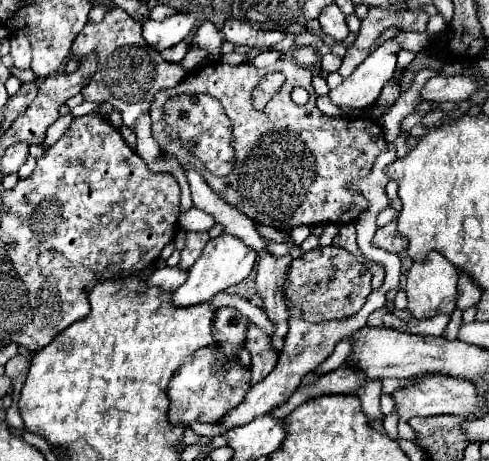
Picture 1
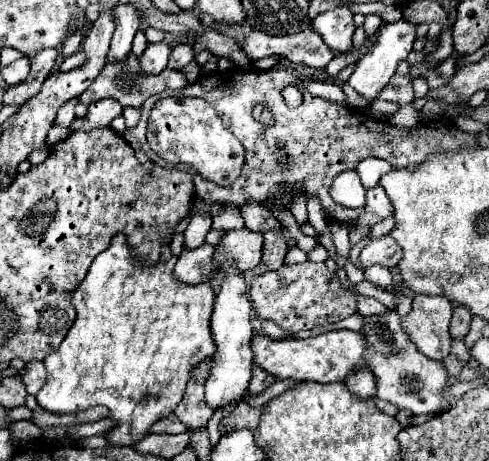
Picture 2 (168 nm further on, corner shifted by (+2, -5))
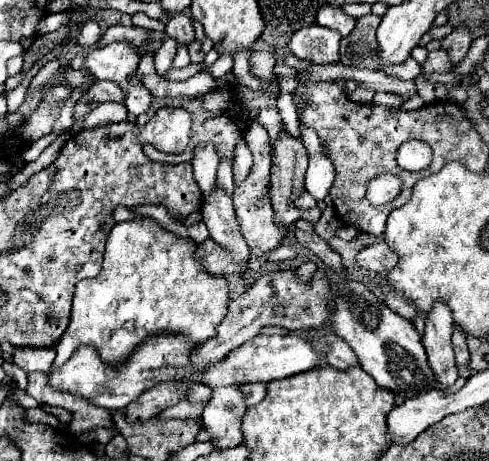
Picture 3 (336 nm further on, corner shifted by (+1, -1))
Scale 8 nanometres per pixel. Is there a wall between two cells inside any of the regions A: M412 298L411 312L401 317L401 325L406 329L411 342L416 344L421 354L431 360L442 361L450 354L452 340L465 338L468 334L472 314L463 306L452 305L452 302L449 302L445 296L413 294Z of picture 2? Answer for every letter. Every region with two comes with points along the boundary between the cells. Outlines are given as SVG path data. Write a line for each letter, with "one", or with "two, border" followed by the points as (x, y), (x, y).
A: two, border (455, 306), (448, 324), (448, 332), (453, 338)

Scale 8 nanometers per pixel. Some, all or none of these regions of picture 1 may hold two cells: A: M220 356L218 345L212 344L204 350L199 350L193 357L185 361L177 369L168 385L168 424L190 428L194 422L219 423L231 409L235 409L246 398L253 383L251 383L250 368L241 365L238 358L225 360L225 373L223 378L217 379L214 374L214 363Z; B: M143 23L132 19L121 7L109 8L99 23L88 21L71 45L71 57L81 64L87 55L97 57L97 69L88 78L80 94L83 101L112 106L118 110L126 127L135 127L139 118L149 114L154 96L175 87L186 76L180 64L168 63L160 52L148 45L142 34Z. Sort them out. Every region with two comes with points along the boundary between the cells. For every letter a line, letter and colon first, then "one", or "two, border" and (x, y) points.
A: one
B: one

